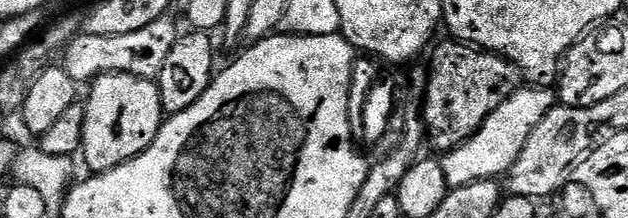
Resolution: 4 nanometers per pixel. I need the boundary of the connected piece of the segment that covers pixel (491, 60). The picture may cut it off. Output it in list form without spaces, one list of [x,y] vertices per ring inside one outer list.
[[[445,41],[438,47],[436,47],[437,45],[433,47],[434,55],[430,58],[430,70],[428,69],[424,87],[426,103],[423,104],[422,110],[420,109],[420,117],[426,123],[429,149],[431,146],[432,149],[439,150],[439,155],[442,156],[449,154],[457,146],[464,145],[481,128],[484,120],[488,120],[488,116],[492,116],[492,112],[496,112],[496,108],[500,108],[500,104],[504,104],[504,100],[512,97],[524,82],[517,68],[506,58],[502,58],[498,54],[491,54],[489,50],[480,50],[465,42]]]

